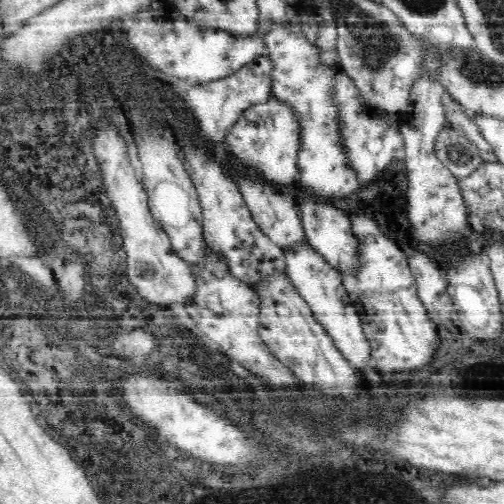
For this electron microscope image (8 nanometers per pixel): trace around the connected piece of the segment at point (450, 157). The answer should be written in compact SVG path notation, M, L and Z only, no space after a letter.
M444 127L438 133L435 153L457 179L472 174L483 164L479 150L452 128Z

